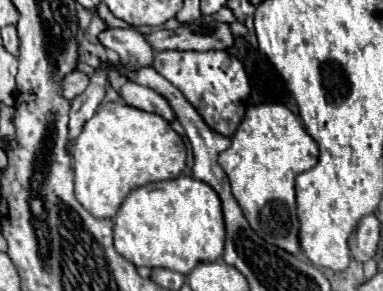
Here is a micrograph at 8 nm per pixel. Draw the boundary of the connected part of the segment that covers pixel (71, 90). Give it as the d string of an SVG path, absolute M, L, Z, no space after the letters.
M71 72L69 76L65 76L65 84L63 84L63 96L65 98L75 98L75 96L79 96L85 88L89 86L89 78L85 76L85 74L81 74L81 72Z

